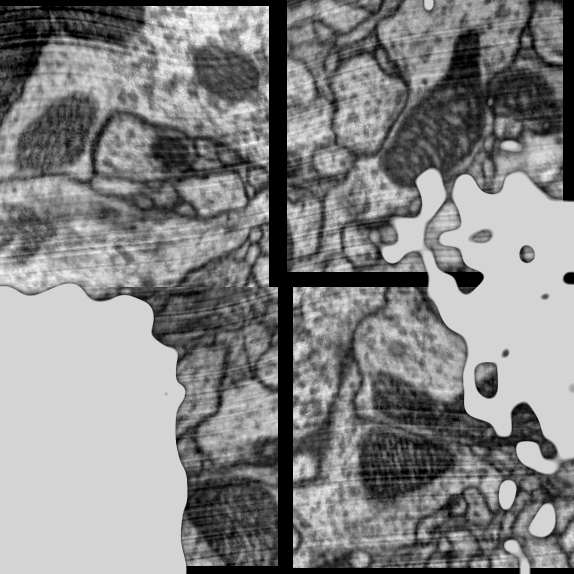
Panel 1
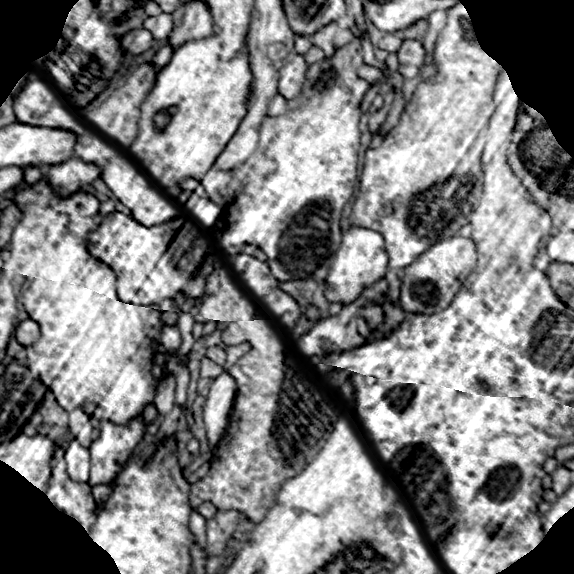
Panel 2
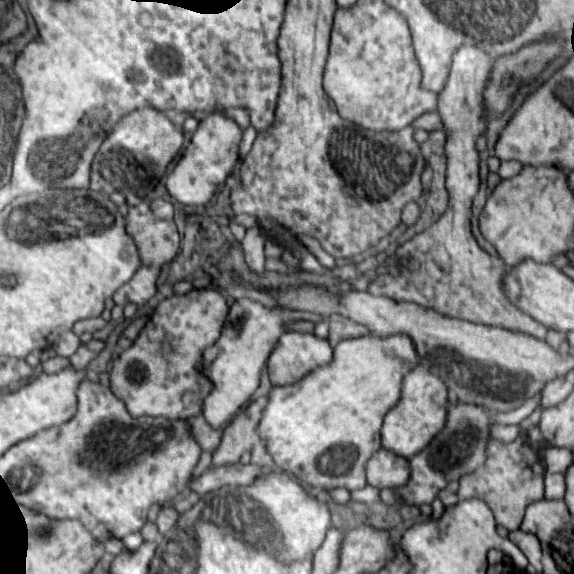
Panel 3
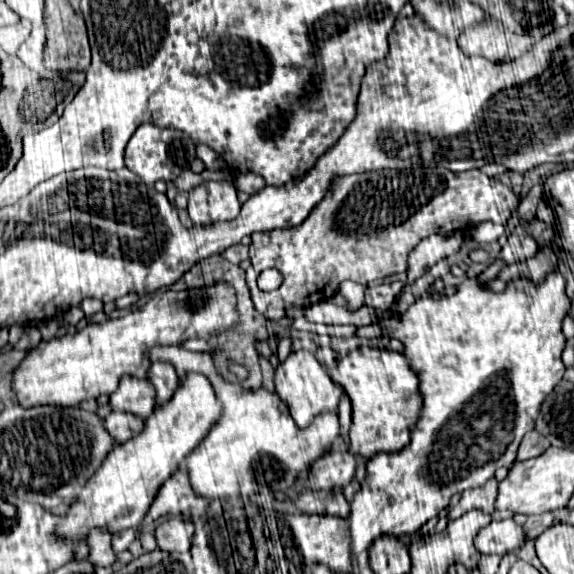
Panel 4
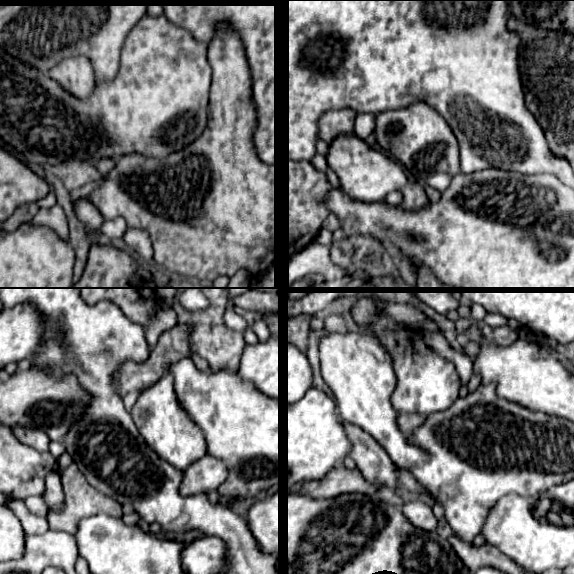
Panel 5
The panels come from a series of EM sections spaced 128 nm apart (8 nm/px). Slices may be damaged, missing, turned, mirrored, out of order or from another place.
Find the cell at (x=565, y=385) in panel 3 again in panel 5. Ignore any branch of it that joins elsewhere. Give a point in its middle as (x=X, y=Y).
(x=36, y=439)

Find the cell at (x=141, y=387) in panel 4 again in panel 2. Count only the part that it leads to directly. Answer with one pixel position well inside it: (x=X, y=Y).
(x=290, y=78)

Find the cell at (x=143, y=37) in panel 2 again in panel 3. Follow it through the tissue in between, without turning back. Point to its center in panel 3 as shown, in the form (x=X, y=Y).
(x=166, y=522)

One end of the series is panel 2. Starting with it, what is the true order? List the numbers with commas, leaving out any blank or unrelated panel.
2, 4, 1, 5, 3

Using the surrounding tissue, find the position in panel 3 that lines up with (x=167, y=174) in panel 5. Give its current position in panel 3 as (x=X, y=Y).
(x=379, y=159)

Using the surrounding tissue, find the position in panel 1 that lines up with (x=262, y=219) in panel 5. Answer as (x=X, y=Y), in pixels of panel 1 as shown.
(x=306, y=483)

